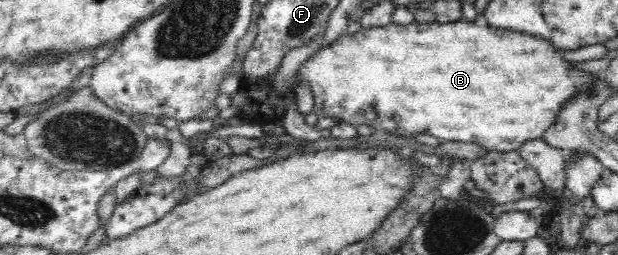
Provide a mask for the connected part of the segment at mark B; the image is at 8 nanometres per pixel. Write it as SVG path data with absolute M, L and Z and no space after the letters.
M463 19L452 23L418 23L414 21L406 26L390 23L386 27L361 28L357 33L350 34L346 32L340 35L338 39L322 46L300 65L297 72L297 80L284 91L272 88L272 79L274 79L275 73L264 78L250 78L243 75L239 89L233 94L231 105L236 107L238 111L235 115L246 117L246 119L250 119L254 123L264 125L264 123L270 123L270 121L282 121L282 117L284 117L286 109L290 107L292 99L296 98L296 87L302 85L300 81L304 79L306 85L310 85L310 91L312 91L312 95L315 98L314 111L318 118L331 117L336 122L344 121L344 123L350 123L355 128L360 127L360 125L370 125L370 127L377 128L383 132L405 137L415 136L418 133L429 133L441 141L474 142L485 147L488 151L508 152L517 150L523 143L526 143L526 140L542 138L548 126L555 122L556 115L560 113L562 104L572 96L579 94L582 90L591 88L596 76L583 70L574 70L574 68L570 68L570 64L572 63L560 58L558 49L552 47L549 41L541 37L516 31L500 30L496 27L488 26L484 22L474 23Z

